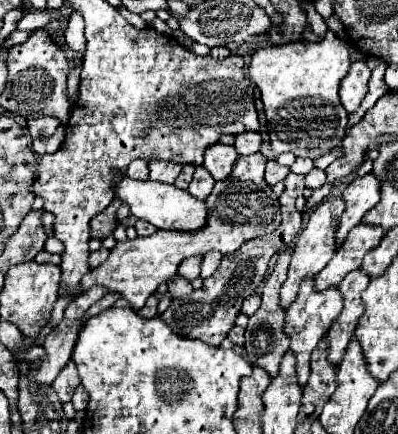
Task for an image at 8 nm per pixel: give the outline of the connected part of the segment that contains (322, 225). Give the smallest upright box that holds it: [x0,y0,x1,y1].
[280,196,342,310]

